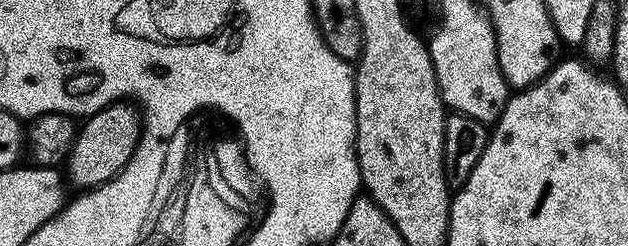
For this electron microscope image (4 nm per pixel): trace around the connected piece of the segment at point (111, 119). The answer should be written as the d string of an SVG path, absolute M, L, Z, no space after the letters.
M123 100L105 106L83 122L86 123L77 127L74 143L64 162L64 170L69 181L79 186L79 191L89 192L95 186L115 178L124 168L124 164L132 160L132 152L136 152L142 135L142 116L137 105Z

